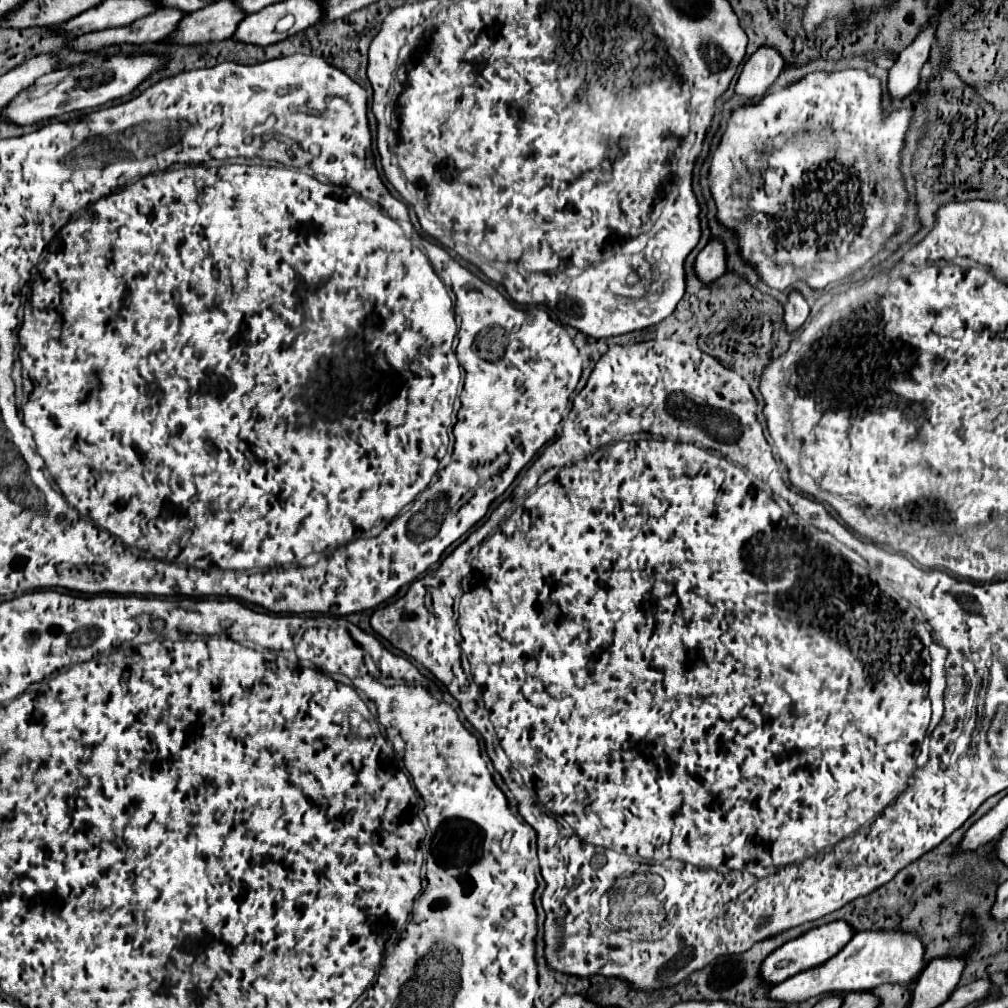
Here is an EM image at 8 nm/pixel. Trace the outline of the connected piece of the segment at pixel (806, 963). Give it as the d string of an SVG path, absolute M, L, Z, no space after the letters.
M833 921L833 923L827 923L827 925L821 925L821 927L815 927L811 931L807 931L805 935L797 937L797 939L791 939L787 941L785 945L781 945L779 949L775 949L763 963L761 963L761 979L767 983L767 985L775 985L775 983L783 983L785 979L805 971L805 969L811 969L819 963L825 963L827 959L831 959L833 955L837 955L845 943L849 943L849 939L853 937L853 931L849 931L849 927L845 927L845 923L841 921Z

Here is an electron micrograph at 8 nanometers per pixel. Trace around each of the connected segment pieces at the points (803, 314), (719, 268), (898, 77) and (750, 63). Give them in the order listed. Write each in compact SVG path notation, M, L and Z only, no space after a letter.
M793 291L789 295L789 301L787 301L785 313L783 313L785 331L793 335L795 331L799 331L803 327L803 323L805 323L807 317L809 317L809 305L807 305L807 301L797 291Z
M715 239L705 245L705 249L697 255L693 263L693 271L695 277L705 285L715 283L725 273L725 251L721 241Z
M929 21L929 25L915 37L915 41L905 47L889 71L889 93L893 99L903 99L915 91L919 83L919 73L929 59L929 51L935 39L937 21Z
M759 47L743 65L741 77L735 85L737 95L745 95L747 99L759 99L771 87L771 83L781 73L785 61L775 47Z

